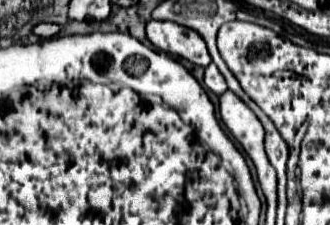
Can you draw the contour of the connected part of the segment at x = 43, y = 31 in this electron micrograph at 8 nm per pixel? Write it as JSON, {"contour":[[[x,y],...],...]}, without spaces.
{"contour":[[[36,24],[34,28],[32,28],[32,32],[36,34],[36,36],[40,36],[40,38],[50,38],[50,36],[56,36],[58,32],[60,32],[60,26],[58,24]]]}

